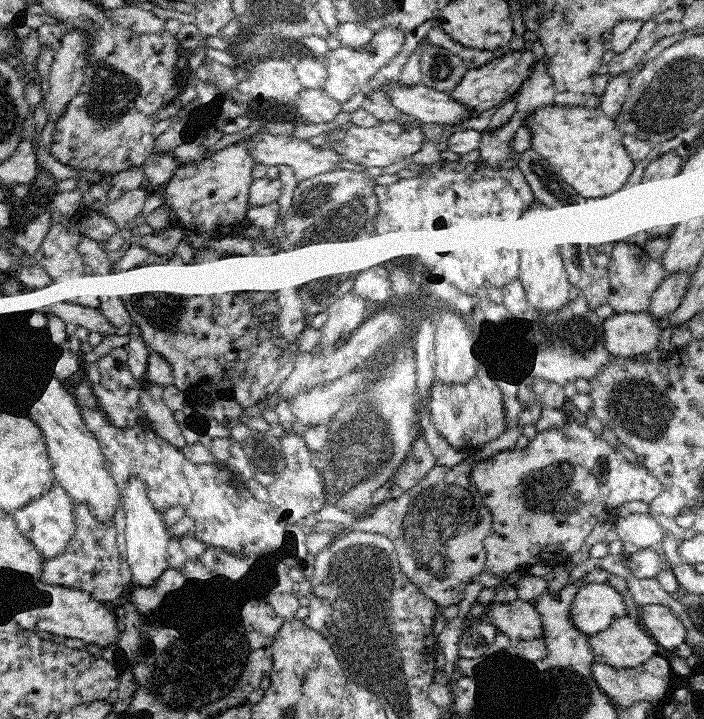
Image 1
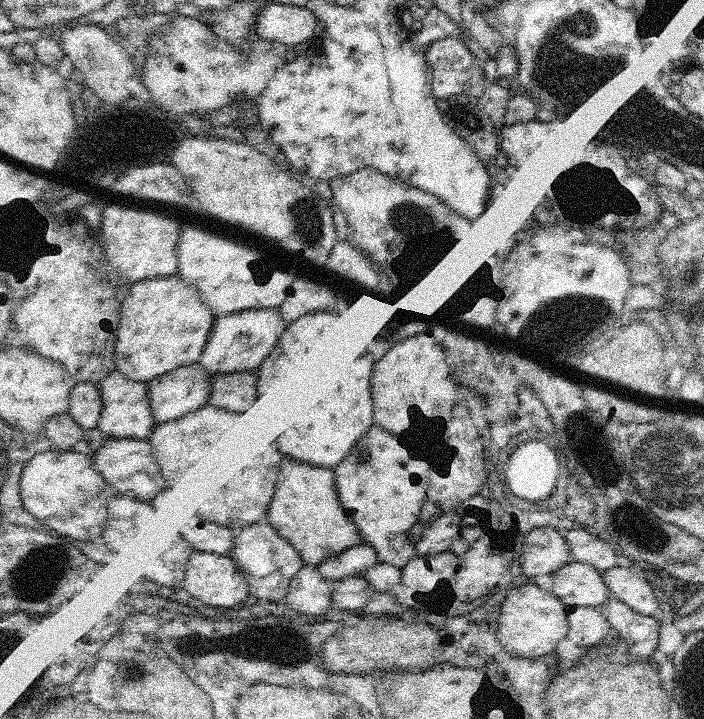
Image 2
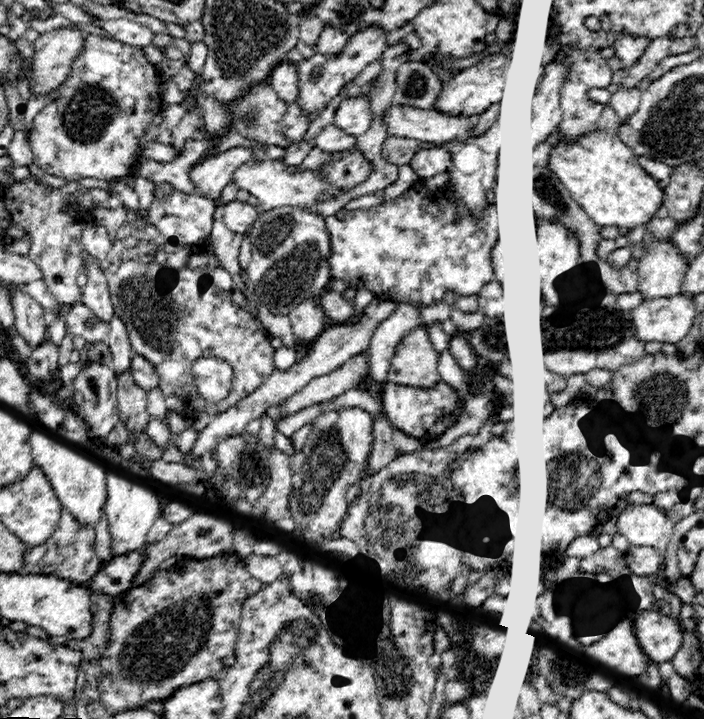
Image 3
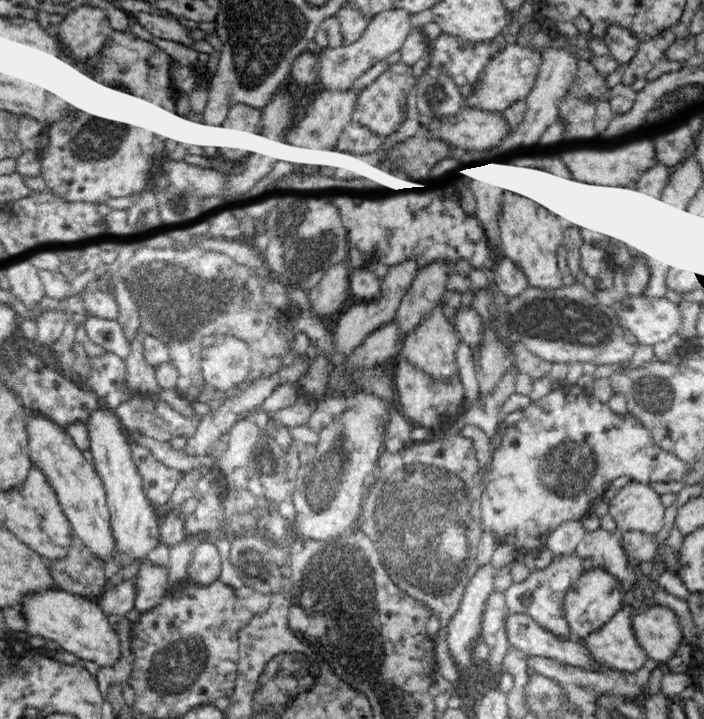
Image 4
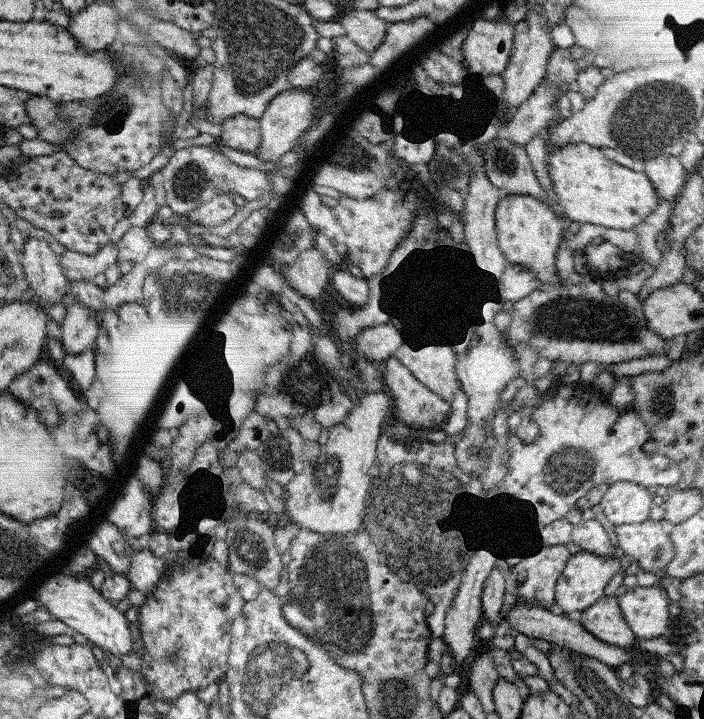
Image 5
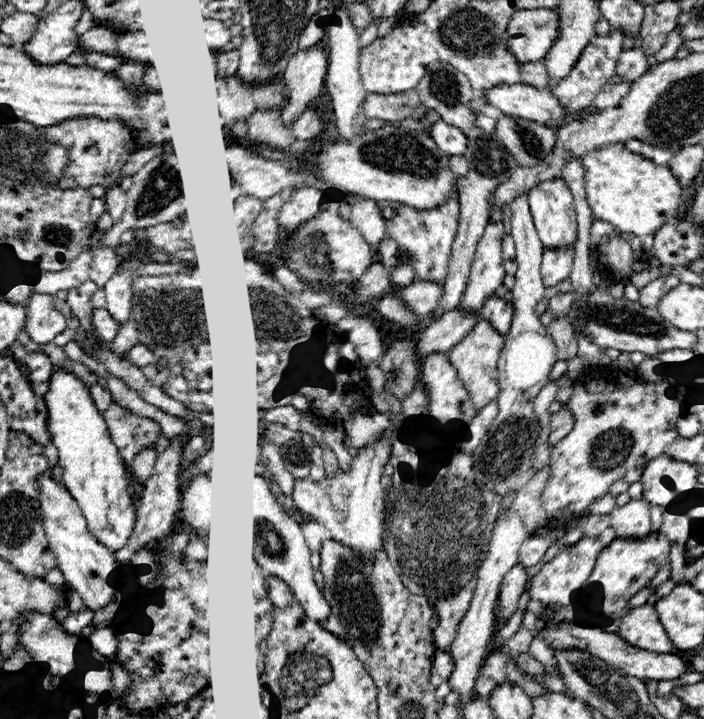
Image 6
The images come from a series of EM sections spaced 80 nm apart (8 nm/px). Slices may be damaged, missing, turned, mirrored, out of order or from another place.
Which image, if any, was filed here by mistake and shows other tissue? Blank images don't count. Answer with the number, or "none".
2

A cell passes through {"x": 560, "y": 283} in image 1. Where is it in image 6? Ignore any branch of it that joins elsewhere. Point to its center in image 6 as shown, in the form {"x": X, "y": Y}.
{"x": 554, "y": 213}

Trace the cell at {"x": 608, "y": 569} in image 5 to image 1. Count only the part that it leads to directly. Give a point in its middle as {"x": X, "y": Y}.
{"x": 598, "y": 605}

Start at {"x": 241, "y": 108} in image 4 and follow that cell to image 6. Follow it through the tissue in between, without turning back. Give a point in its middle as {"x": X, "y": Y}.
{"x": 266, "y": 126}

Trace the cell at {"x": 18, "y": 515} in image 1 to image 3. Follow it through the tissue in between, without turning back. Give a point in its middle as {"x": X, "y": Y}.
{"x": 30, "y": 510}

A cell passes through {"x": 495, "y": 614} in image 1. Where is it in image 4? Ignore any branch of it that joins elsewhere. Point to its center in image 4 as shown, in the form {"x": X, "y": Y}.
{"x": 524, "y": 634}

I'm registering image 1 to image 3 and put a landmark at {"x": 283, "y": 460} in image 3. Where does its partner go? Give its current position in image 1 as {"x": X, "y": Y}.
{"x": 301, "y": 456}

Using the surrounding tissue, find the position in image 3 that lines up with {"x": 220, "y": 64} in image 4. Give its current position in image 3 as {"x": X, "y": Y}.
{"x": 197, "y": 69}

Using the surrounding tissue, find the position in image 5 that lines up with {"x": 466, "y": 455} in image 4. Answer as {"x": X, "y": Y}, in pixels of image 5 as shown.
{"x": 464, "y": 456}

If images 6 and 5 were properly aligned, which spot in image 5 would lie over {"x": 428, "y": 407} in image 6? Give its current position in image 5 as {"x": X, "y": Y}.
{"x": 394, "y": 401}

